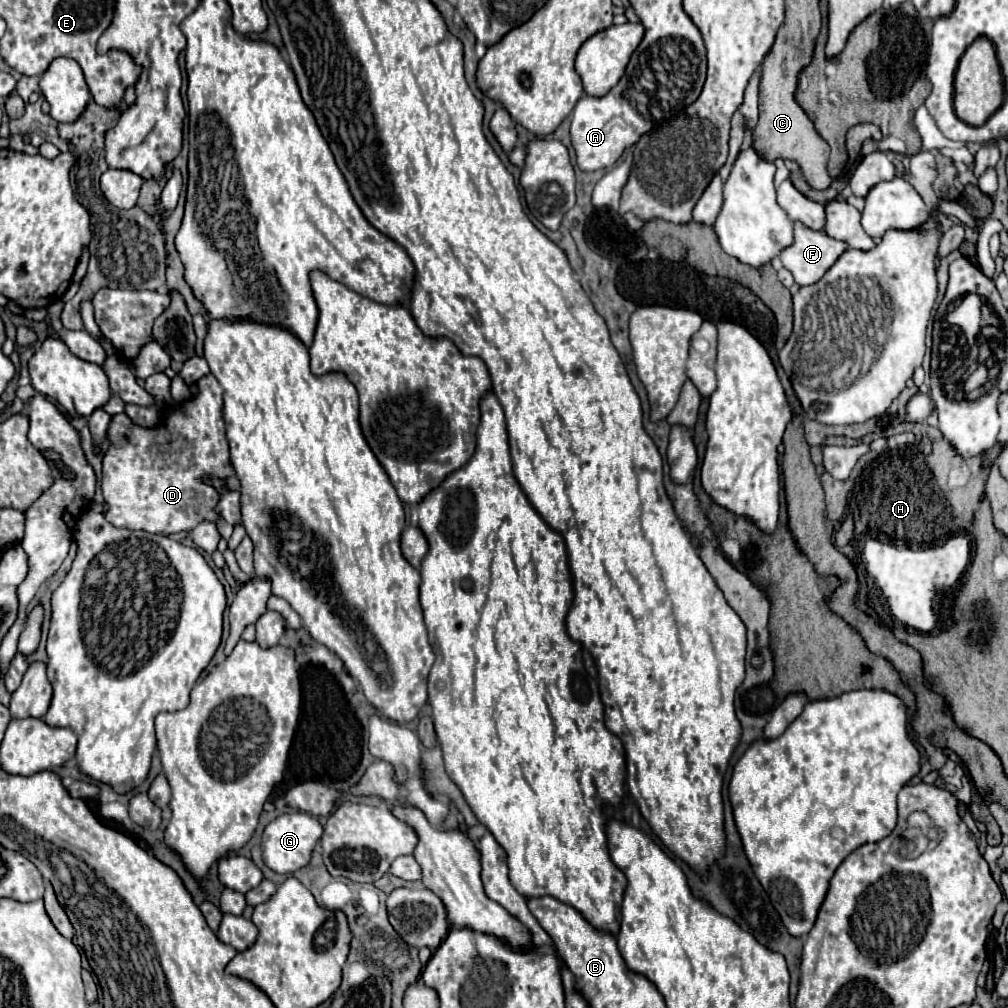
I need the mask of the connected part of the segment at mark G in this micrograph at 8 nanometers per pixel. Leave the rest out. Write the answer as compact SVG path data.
M292 811L276 817L272 823L266 825L262 833L262 851L264 851L264 863L276 871L276 873L294 873L310 863L312 851L316 843L322 837L322 825L316 817L306 815L302 811Z

